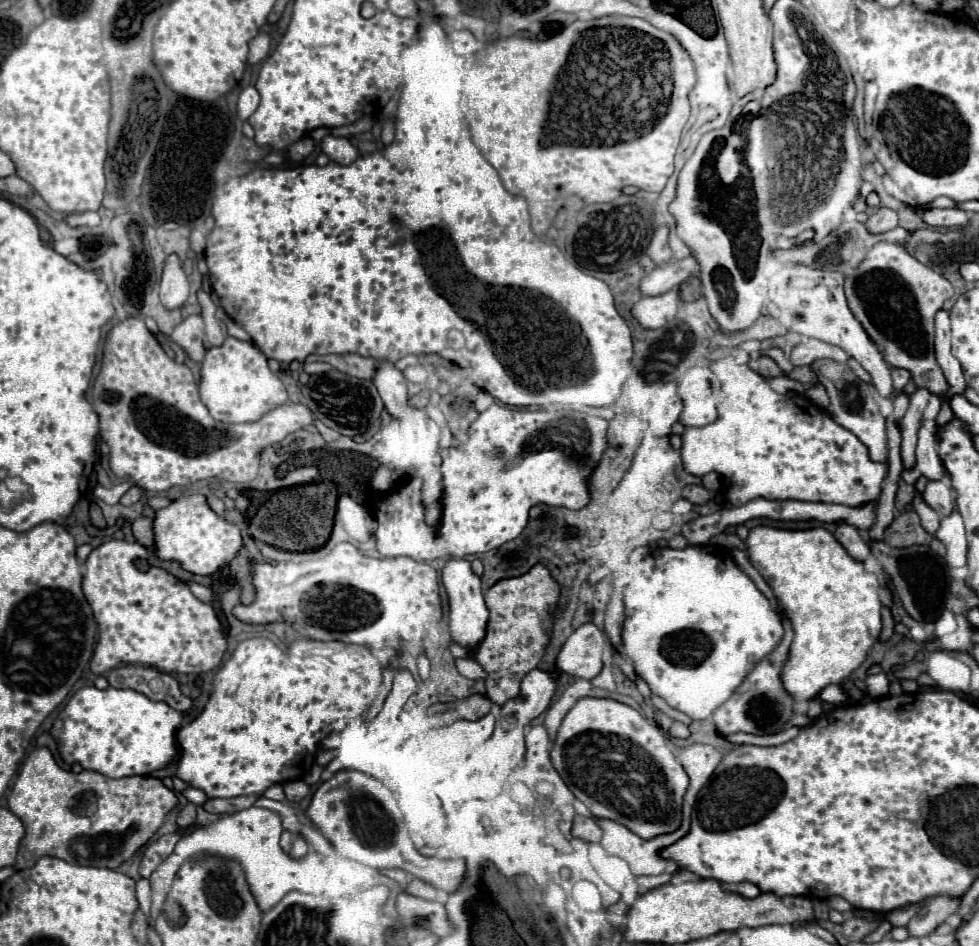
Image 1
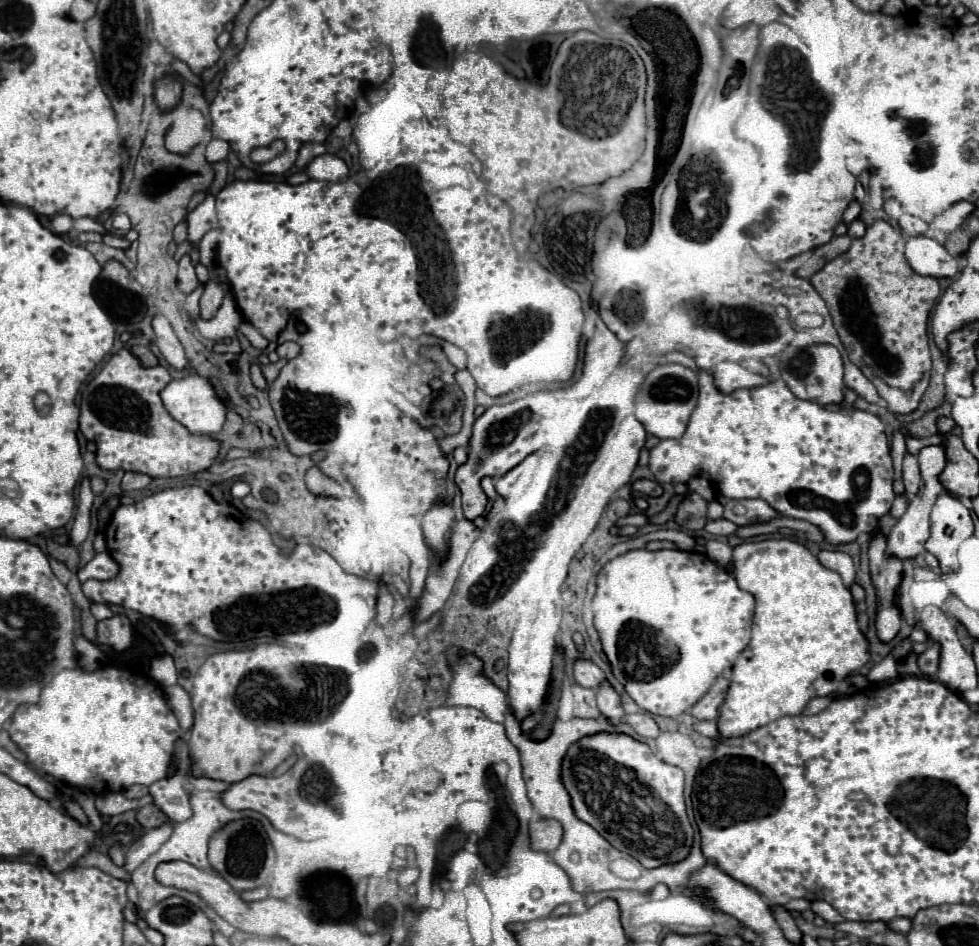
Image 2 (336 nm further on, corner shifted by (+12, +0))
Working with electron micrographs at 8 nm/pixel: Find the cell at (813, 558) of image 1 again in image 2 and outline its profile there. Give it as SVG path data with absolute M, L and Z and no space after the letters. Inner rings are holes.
M779 537L775 539L766 539L760 542L746 542L746 544L740 544L734 548L734 556L732 556L732 564L734 564L734 570L732 570L732 576L736 578L738 586L746 592L750 592L754 598L756 598L756 608L754 608L754 624L752 624L752 640L748 644L748 648L736 658L734 666L732 666L732 674L730 674L730 686L728 686L728 692L726 692L726 700L724 704L720 706L718 710L718 732L722 738L736 738L736 736L744 736L760 726L766 726L770 724L772 720L778 720L782 716L794 716L794 714L802 714L804 706L816 698L816 696L830 696L838 684L842 680L846 680L854 670L862 668L868 660L870 660L870 650L868 650L868 640L866 636L862 634L862 630L858 628L858 622L856 622L856 610L854 610L854 600L852 600L852 594L850 590L842 584L842 578L824 568L814 554L810 554L808 548L804 548L802 544L796 544L797 541L787 538Z

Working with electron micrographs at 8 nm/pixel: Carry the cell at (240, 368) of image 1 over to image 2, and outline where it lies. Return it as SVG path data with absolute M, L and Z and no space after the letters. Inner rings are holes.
M190 374L180 380L172 380L166 388L162 388L160 398L164 402L164 408L170 412L170 416L182 426L186 426L190 434L214 436L222 430L222 424L226 420L226 406L216 398L216 392L206 378L198 374Z

